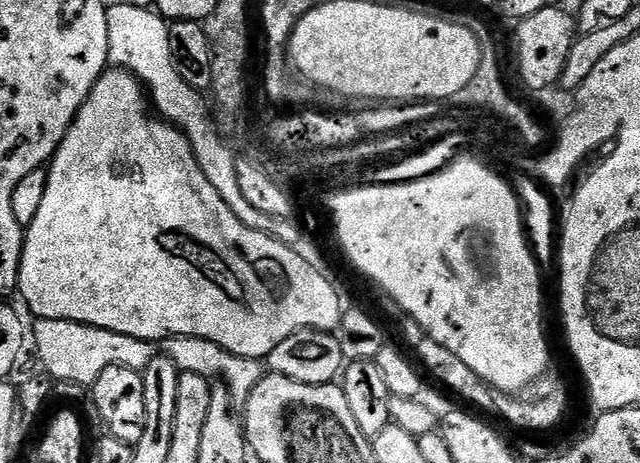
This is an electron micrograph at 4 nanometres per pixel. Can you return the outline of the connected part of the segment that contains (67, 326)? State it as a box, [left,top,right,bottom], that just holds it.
[30,320,154,386]

